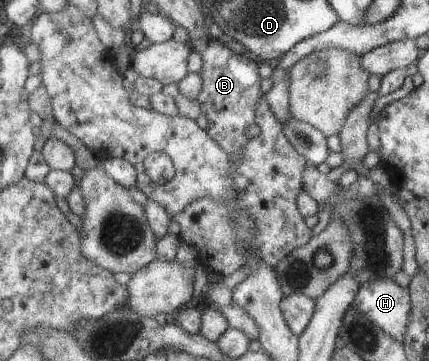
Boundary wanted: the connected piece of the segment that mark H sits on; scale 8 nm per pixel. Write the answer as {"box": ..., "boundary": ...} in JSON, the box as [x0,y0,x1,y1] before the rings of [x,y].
{"box":[351,278,412,345],"boundary":[[[377,278],[362,283],[351,306],[402,345],[412,306],[406,287],[398,285],[393,278]]]}

